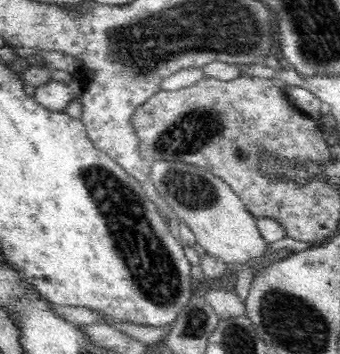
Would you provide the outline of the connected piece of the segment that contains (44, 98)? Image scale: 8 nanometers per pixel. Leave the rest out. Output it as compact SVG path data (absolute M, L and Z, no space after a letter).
M76 73L72 74L72 82L69 84L51 79L48 83L38 86L34 97L40 105L62 112L71 101L81 98L82 93L82 75Z

